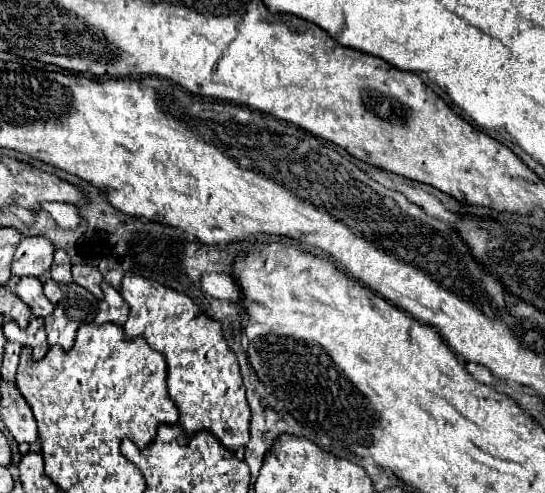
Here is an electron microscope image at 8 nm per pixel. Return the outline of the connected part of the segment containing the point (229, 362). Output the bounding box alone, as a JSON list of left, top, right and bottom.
[120,275,250,451]

